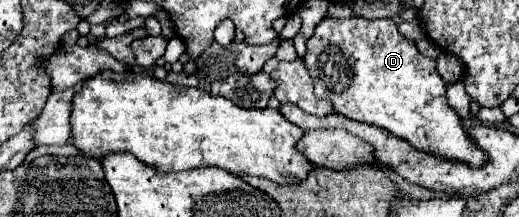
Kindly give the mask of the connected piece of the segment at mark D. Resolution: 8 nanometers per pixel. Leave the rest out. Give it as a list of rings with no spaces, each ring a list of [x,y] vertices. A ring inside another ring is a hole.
[[[324,18],[316,26],[314,36],[306,42],[302,62],[314,80],[316,96],[328,100],[336,114],[384,128],[432,156],[466,162],[472,168],[488,164],[488,156],[480,152],[476,142],[472,142],[464,120],[448,104],[448,86],[436,70],[436,60],[422,56],[416,44],[406,40],[390,18]],[[328,48],[336,48],[340,56],[320,56],[320,52],[328,52]],[[316,60],[320,60],[320,64],[346,64],[348,60],[348,66],[320,66],[324,68],[324,76],[320,76]],[[320,80],[328,80],[328,84],[340,88],[340,92],[324,88]]]

